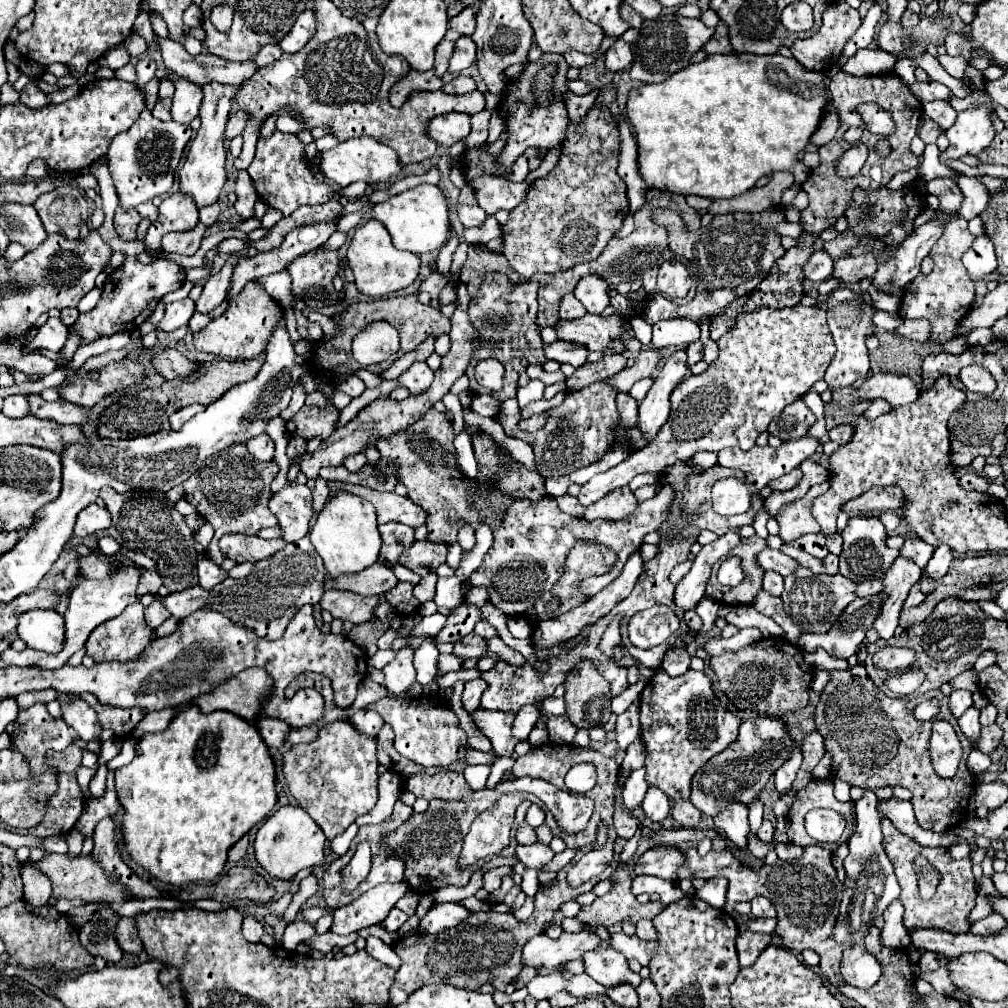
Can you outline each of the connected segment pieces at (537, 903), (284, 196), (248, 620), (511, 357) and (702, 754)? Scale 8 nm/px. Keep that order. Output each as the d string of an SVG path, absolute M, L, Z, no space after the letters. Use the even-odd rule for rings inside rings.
M569 863L569 866L563 868L559 872L557 872L556 880L554 882L550 882L550 884L546 884L546 886L540 886L540 890L538 890L538 894L534 896L534 912L532 912L532 916L528 918L528 920L524 920L524 922L520 922L520 920L516 920L514 916L512 916L512 912L506 912L506 914L498 914L498 912L476 912L476 914L472 914L470 916L470 920L466 920L466 924L458 924L456 928L448 928L448 930L442 930L442 932L438 932L438 934L434 934L434 936L430 936L430 934L414 934L414 936L410 936L410 938L400 938L400 940L396 940L394 942L394 952L402 958L402 966L400 966L400 970L396 972L396 980L394 980L394 988L392 988L392 998L390 1000L394 1000L394 1004L398 1006L398 1004L402 1004L402 1002L406 1002L408 1000L408 996L414 992L414 990L418 990L418 988L422 988L422 986L426 986L426 984L452 984L452 986L458 986L458 988L468 988L468 990L476 990L478 986L482 986L482 984L492 984L492 986L496 986L500 992L504 992L504 988L520 974L520 970L522 970L522 964L520 964L520 954L522 954L522 946L532 938L532 936L536 936L536 934L540 934L540 932L544 932L544 928L548 926L548 924L552 924L552 918L554 918L554 912L560 908L560 904L564 904L564 902L574 900L578 894L582 894L582 892L589 892L592 890L595 884L591 884L591 881L585 882L580 885L580 888L572 888L569 886L566 880L567 877L567 868L570 867L573 863Z
M274 130L270 138L262 138L262 136L258 138L256 156L248 166L248 174L260 198L270 208L280 210L284 216L290 216L302 204L324 204L332 196L330 188L314 178L310 164L304 156L304 148L306 144L300 142L296 134L284 134L280 130Z
M306 534L298 542L288 544L282 552L260 560L246 578L226 578L210 590L202 586L192 586L180 592L172 592L168 594L164 604L176 620L186 618L200 608L210 608L224 614L234 624L252 630L260 638L278 640L280 636L284 636L290 620L302 606L316 604L320 600L324 574L326 570L322 558L318 556L316 548L310 542L310 536Z
M488 274L482 282L482 288L478 292L478 296L470 302L470 308L468 313L471 322L475 324L475 321L482 319L497 318L500 316L506 316L511 314L512 324L502 332L494 332L490 328L483 328L476 326L478 336L476 340L482 340L484 346L474 351L474 356L468 364L466 369L466 376L469 378L470 385L469 390L477 391L481 390L481 393L477 394L490 394L491 391L488 388L480 386L475 379L474 369L476 362L482 360L482 358L496 358L504 364L506 372L504 372L504 388L500 392L496 392L494 396L500 398L500 400L506 400L506 398L516 398L516 390L518 390L518 376L526 370L526 366L530 364L546 364L546 354L544 354L544 340L540 336L540 326L536 324L536 316L538 312L538 302L536 302L536 294L538 294L538 284L536 282L522 282L518 286L510 286L510 280L504 276L504 274ZM474 308L484 308L484 310L475 310Z
M662 668L654 670L654 676L640 696L640 722L642 742L646 746L646 782L660 788L664 794L668 794L670 800L690 800L690 782L696 770L700 770L714 754L722 752L730 742L734 742L740 726L740 718L736 718L714 694L712 680L706 676L706 672L698 672L692 668L676 678L668 676Z

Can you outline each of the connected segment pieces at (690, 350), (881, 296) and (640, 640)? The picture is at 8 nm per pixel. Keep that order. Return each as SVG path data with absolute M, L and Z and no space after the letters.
M698 340L698 342L692 342L686 348L687 352L687 365L689 367L694 366L696 362L700 362L702 360L702 356L704 356L704 352L702 352L702 342Z
M870 286L870 288L868 288L868 294L872 296L872 300L874 300L876 308L880 308L880 310L886 310L886 312L896 312L896 310L898 310L898 304L900 304L900 300L896 300L894 296L888 296L888 294L886 294L886 292L882 292L880 288L876 288L876 286Z
M656 604L634 614L628 622L628 638L638 648L654 648L678 630L678 616L666 604Z

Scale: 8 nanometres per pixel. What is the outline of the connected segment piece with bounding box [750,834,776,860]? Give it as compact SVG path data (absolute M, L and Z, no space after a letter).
M750 834L750 850L754 852L754 856L756 856L756 858L764 860L770 848L776 848L776 842L774 842L774 840L771 842L762 842L762 840L758 840L756 836L752 836L752 834Z

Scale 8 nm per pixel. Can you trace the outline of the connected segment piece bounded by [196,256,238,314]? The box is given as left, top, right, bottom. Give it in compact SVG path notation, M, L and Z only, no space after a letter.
M232 256L218 274L210 276L210 280L204 284L202 296L196 300L196 312L210 314L216 306L220 306L226 300L226 288L230 288L230 268L234 266L236 256Z

